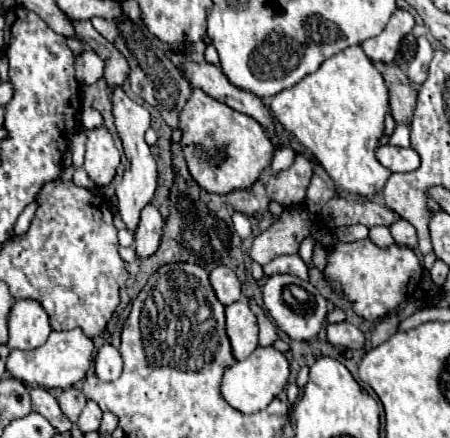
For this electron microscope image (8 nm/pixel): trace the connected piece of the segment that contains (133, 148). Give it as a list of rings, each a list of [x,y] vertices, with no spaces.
[[[116,88],[112,92],[112,104],[114,104],[114,118],[116,118],[116,130],[122,140],[122,148],[126,154],[126,170],[122,176],[122,182],[116,186],[116,198],[118,198],[118,210],[120,216],[130,232],[136,232],[136,224],[140,224],[140,212],[152,204],[156,186],[158,186],[158,172],[156,172],[156,160],[150,154],[150,146],[144,140],[144,132],[150,128],[150,114],[144,106],[132,102],[122,88]]]

